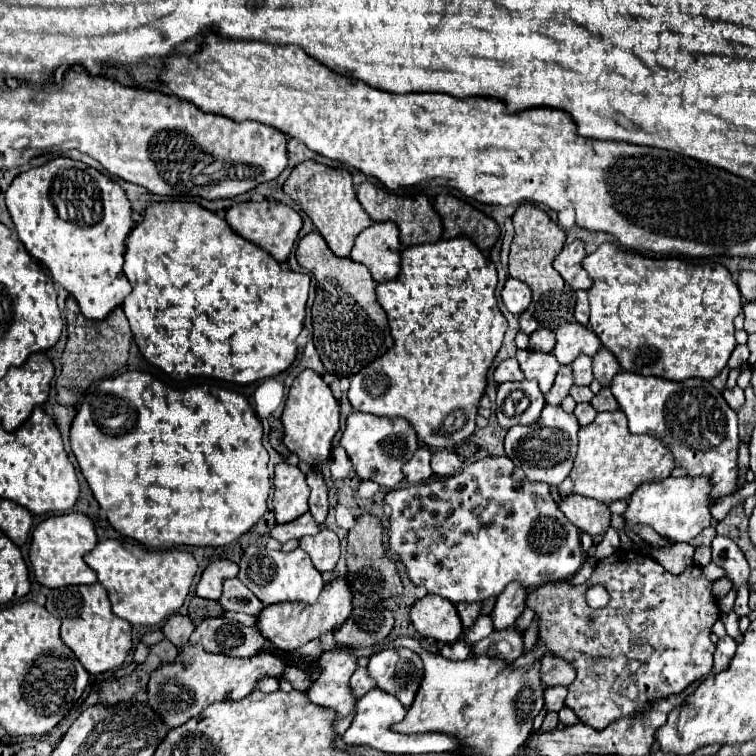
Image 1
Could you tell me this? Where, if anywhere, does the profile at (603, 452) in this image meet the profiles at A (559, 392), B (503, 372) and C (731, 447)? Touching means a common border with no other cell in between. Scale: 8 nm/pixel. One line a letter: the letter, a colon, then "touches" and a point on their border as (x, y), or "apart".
A: apart
B: apart
C: touches (649, 436)

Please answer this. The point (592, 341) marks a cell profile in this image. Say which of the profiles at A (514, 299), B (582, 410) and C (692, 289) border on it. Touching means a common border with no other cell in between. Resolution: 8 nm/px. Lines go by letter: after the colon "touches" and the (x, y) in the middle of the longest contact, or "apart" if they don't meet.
A: apart
B: apart
C: touches (596, 334)

